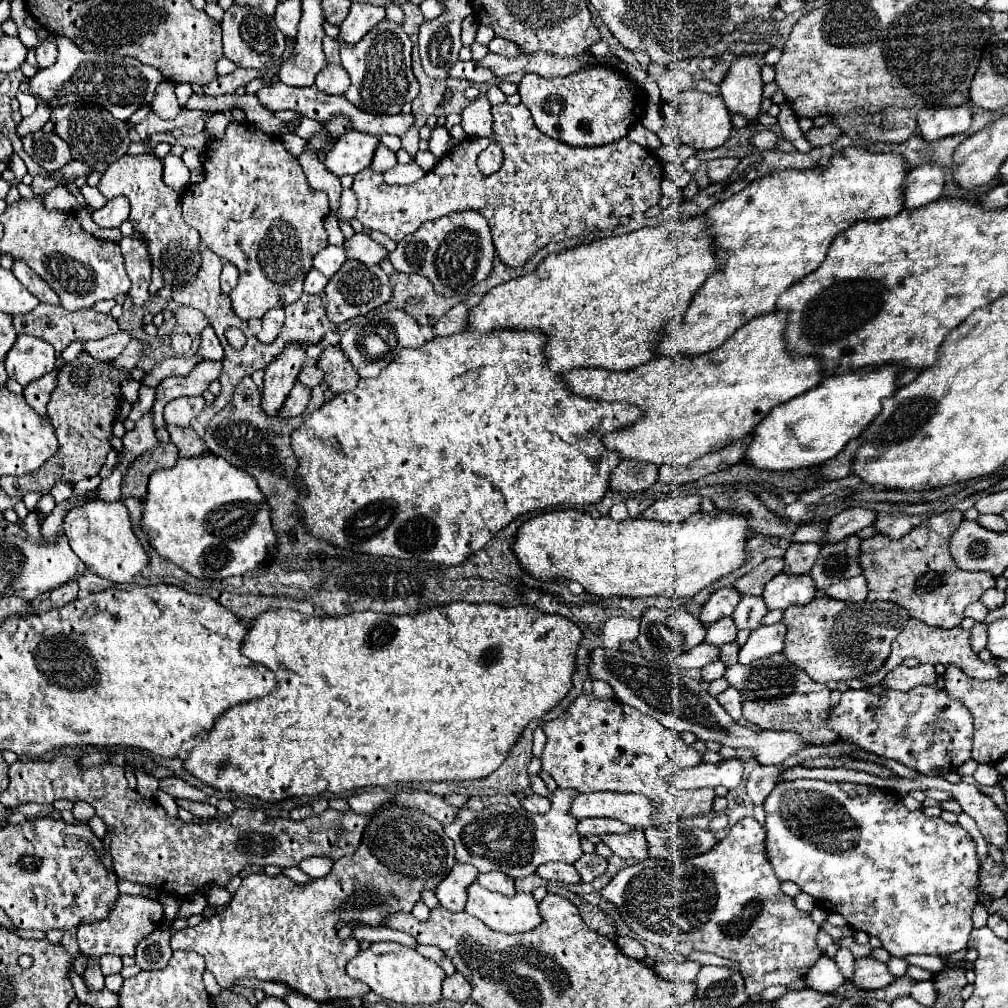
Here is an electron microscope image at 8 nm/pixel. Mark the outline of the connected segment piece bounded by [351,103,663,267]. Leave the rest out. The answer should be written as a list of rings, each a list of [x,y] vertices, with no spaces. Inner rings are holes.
[[[501,103],[493,109],[493,137],[465,137],[457,147],[453,147],[423,179],[411,185],[395,187],[383,181],[383,175],[363,169],[355,175],[353,193],[359,201],[357,215],[365,227],[377,229],[389,235],[393,241],[401,241],[409,233],[413,233],[421,223],[439,219],[443,215],[455,211],[477,211],[487,219],[491,229],[493,245],[501,261],[509,267],[521,267],[525,261],[545,247],[551,241],[565,241],[569,237],[577,237],[583,233],[615,229],[623,215],[643,213],[649,207],[655,207],[661,197],[661,181],[663,181],[663,163],[649,149],[631,141],[629,137],[617,139],[615,143],[607,143],[607,147],[567,147],[549,135],[543,135],[535,123],[531,123],[531,113],[523,103],[509,105]],[[497,143],[503,149],[503,165],[499,171],[491,175],[483,175],[477,169],[477,157],[487,145]]]

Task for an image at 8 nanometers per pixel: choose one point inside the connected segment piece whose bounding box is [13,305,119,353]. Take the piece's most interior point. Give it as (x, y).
(52, 323)

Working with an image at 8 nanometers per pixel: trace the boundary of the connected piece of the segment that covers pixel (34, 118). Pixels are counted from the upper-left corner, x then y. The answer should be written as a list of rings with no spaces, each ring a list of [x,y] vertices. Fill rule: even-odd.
[[[35,95],[37,99],[37,109],[31,117],[25,117],[19,125],[17,125],[17,133],[19,135],[27,135],[27,133],[33,133],[33,131],[39,131],[47,121],[49,121],[49,115],[51,115],[51,107],[47,107],[47,103],[43,103],[43,99],[39,99],[39,95]]]

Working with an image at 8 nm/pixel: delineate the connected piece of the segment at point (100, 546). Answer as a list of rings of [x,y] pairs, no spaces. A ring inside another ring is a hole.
[[[91,499],[85,505],[71,509],[65,515],[63,525],[65,525],[65,535],[69,537],[73,553],[87,567],[93,567],[101,577],[113,583],[121,583],[121,585],[131,583],[151,561],[133,531],[129,511],[121,499],[115,503]]]

